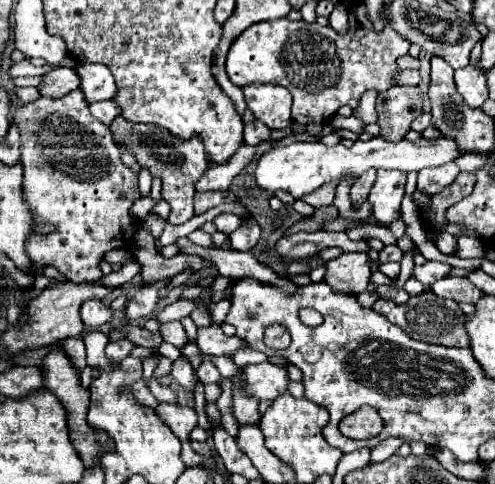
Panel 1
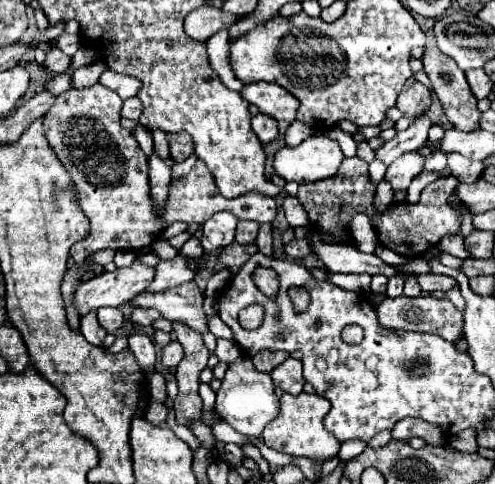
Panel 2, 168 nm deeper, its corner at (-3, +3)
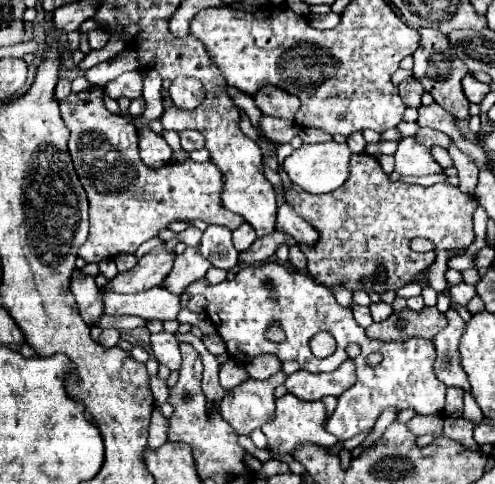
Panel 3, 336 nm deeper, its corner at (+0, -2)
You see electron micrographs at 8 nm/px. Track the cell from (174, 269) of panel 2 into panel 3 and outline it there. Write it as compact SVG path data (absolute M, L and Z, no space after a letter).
M186 248L184 254L176 256L176 264L168 274L168 280L164 280L162 288L180 296L184 288L188 288L188 284L204 278L210 266L212 264L208 264L208 260L200 254L198 248Z

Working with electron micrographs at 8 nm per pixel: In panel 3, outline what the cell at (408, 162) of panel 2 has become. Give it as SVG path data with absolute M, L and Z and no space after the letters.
M402 138L396 158L396 172L402 176L442 174L442 166L432 158L430 148L418 144L414 138Z

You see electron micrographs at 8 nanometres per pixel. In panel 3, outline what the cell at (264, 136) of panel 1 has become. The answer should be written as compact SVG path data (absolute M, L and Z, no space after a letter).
M262 116L260 128L266 134L266 138L276 144L286 144L292 140L292 136L298 134L298 124L294 120L284 120L274 116Z

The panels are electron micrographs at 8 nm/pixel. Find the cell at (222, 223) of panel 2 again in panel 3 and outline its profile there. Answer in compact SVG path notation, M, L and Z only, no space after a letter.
M208 226L198 248L216 268L234 270L238 266L238 252L232 246L232 232L224 226Z

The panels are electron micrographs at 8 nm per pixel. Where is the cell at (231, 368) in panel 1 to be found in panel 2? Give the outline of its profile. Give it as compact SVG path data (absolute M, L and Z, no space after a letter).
M261 351L253 357L253 363L251 363L251 357L247 357L247 355L241 355L233 363L229 363L225 377L221 381L221 389L217 391L217 403L215 403L215 409L223 417L223 421L227 421L235 431L239 431L247 437L255 437L255 439L261 437L263 427L271 419L275 419L275 415L279 413L279 399L275 395L275 385L267 371L271 371L273 367L283 363L283 359L287 359L287 357L289 357L287 351Z

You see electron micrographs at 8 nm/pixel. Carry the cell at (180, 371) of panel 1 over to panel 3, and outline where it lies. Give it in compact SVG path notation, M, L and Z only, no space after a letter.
M158 332L158 334L150 334L150 346L152 346L152 354L154 358L168 366L170 370L178 370L180 368L180 348L178 348L178 340L174 334L168 332Z

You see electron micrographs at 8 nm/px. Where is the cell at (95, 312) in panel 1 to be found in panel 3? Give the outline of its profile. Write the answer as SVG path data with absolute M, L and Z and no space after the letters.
M102 330L102 334L100 334L100 340L98 340L98 342L100 342L104 348L114 348L118 340L120 340L118 330Z

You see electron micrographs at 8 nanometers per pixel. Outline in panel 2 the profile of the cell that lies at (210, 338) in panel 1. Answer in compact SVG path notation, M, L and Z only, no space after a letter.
M195 281L171 287L163 293L139 293L133 303L139 307L155 307L165 319L185 323L199 335L209 333L207 315L203 311L203 293Z

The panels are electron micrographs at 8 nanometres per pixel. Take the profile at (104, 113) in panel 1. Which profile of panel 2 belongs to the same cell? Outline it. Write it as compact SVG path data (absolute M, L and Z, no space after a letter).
M131 97L131 99L123 101L123 107L121 107L121 117L137 121L137 119L139 119L139 115L141 115L141 109L143 109L143 105L139 103L139 99L137 99L137 97Z

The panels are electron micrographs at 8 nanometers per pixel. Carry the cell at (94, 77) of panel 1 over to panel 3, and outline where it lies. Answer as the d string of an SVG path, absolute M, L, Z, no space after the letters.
M128 72L124 76L118 76L116 80L112 80L106 86L106 92L110 98L120 98L126 96L130 100L134 100L136 96L142 94L142 74L140 72Z

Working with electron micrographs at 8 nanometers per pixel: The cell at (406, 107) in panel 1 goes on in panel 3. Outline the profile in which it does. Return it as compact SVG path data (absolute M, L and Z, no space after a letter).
M414 76L406 78L406 80L398 86L398 90L400 90L400 98L404 100L404 104L406 104L406 106L420 108L420 100L422 100L424 88L420 86L420 82L418 82Z

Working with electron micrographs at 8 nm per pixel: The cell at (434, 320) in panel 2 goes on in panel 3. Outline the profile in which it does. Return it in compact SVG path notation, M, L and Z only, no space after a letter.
M424 308L422 312L404 310L394 312L384 322L374 322L368 326L366 336L382 342L392 340L410 340L410 338L428 338L432 340L442 328L446 328L446 316L440 314L436 308Z

